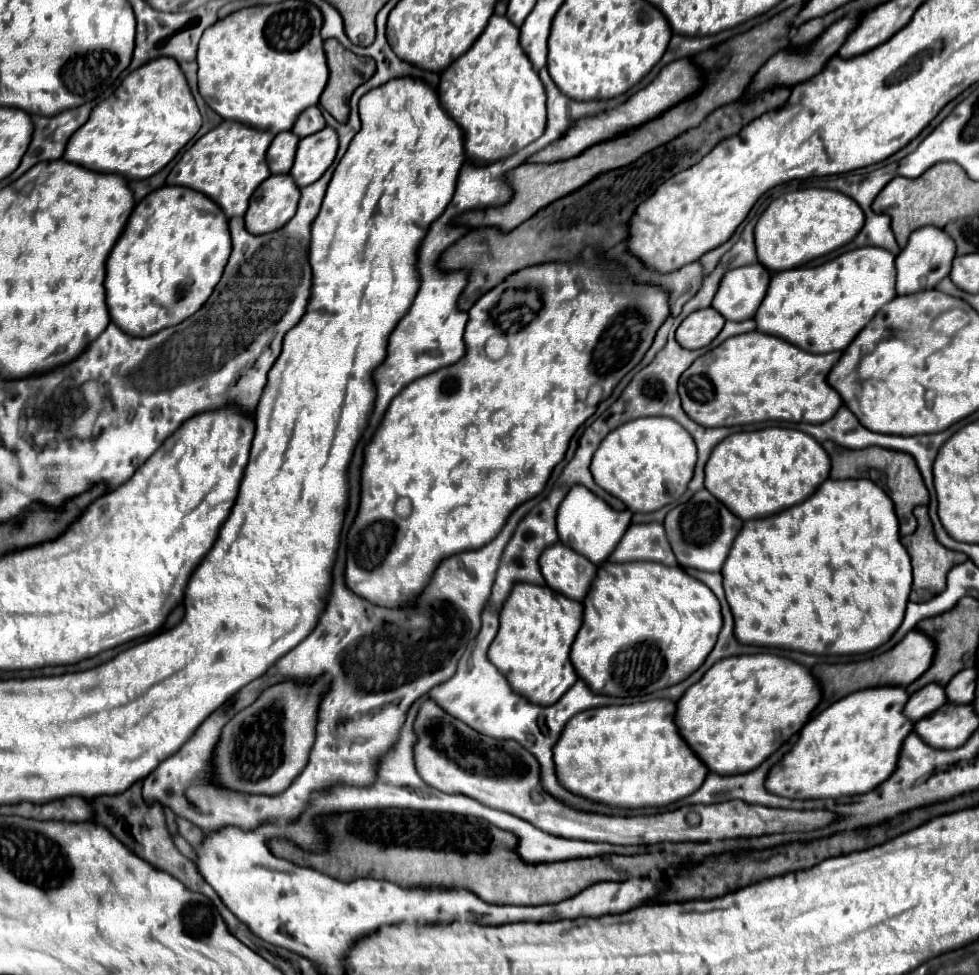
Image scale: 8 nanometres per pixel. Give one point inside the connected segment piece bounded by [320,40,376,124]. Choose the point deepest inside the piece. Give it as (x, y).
(347, 71)

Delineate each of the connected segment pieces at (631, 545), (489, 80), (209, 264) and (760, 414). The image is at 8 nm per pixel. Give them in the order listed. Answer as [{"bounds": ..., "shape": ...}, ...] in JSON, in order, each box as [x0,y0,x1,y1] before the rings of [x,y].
[{"bounds":[608,522,676,566],"shape":[[[660,522],[646,524],[630,524],[628,532],[622,536],[620,544],[608,558],[610,562],[634,562],[648,560],[660,562],[664,566],[676,566],[676,558],[664,534]]]},{"bounds":[440,16,544,166],"shape":[[[492,16],[476,44],[440,74],[440,104],[464,130],[464,152],[472,166],[504,160],[544,134],[544,86],[520,48],[518,36],[520,30],[506,16]]]},{"bounds":[106,186,230,338],"shape":[[[162,186],[140,200],[106,262],[106,304],[110,318],[130,336],[146,338],[190,318],[210,298],[230,256],[228,218],[204,194],[182,186]]]},{"bounds":[680,332,844,426],"shape":[[[746,332],[728,338],[712,352],[700,356],[680,376],[684,412],[702,426],[744,426],[754,422],[810,422],[830,420],[844,404],[828,384],[828,372],[842,352],[812,354],[764,332]]]}]

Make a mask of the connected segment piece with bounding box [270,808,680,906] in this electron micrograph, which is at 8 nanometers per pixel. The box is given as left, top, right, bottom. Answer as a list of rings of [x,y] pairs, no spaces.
[[[372,810],[372,812],[348,812],[340,816],[328,816],[328,820],[322,820],[324,828],[328,828],[332,842],[326,854],[308,854],[300,850],[298,846],[286,842],[286,840],[272,840],[270,850],[278,858],[284,858],[296,866],[306,866],[320,870],[324,874],[330,874],[336,880],[352,882],[356,878],[382,878],[390,880],[402,888],[442,888],[442,890],[468,890],[482,898],[488,904],[552,904],[566,898],[576,896],[590,884],[602,882],[602,880],[628,880],[632,876],[646,876],[650,870],[666,870],[668,866],[680,864],[680,856],[672,854],[638,854],[638,856],[610,856],[610,862],[606,856],[596,858],[576,858],[566,862],[554,862],[554,864],[524,864],[520,868],[520,858],[516,856],[516,836],[510,832],[504,832],[500,828],[494,828],[486,820],[468,818],[468,816],[454,816],[454,814],[430,814],[430,812],[410,812],[410,810]]]

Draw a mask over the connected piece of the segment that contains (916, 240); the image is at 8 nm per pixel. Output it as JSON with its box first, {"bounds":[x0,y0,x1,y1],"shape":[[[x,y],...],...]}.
{"bounds":[896,226,956,294],"shape":[[[922,226],[922,228],[914,230],[906,248],[896,256],[896,268],[898,268],[896,292],[912,294],[912,292],[934,288],[942,278],[946,278],[950,274],[954,256],[956,256],[956,244],[942,228]]]}

